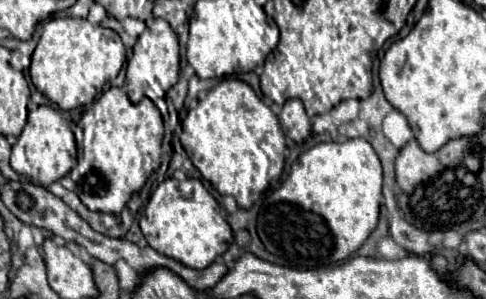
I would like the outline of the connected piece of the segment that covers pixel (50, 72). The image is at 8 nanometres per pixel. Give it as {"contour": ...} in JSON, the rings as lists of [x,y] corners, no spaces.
{"contour":[[[54,17],[42,27],[42,37],[32,55],[30,79],[60,109],[76,109],[92,103],[102,93],[102,85],[118,75],[124,59],[126,47],[116,31],[92,25],[88,19]]]}

